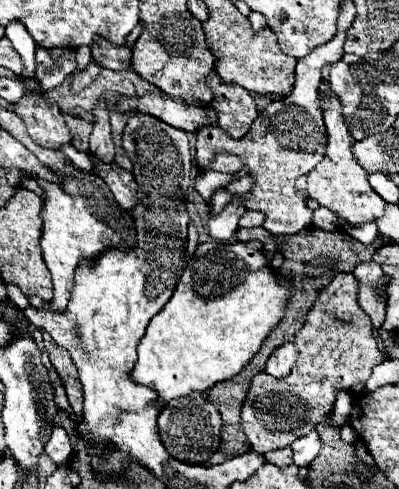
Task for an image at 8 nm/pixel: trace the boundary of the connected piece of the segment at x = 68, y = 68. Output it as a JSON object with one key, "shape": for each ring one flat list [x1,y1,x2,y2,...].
{"shape":[[37,47,37,71,35,77,43,91,49,91,65,81,65,77,77,71,75,51,69,49,41,49]]}

